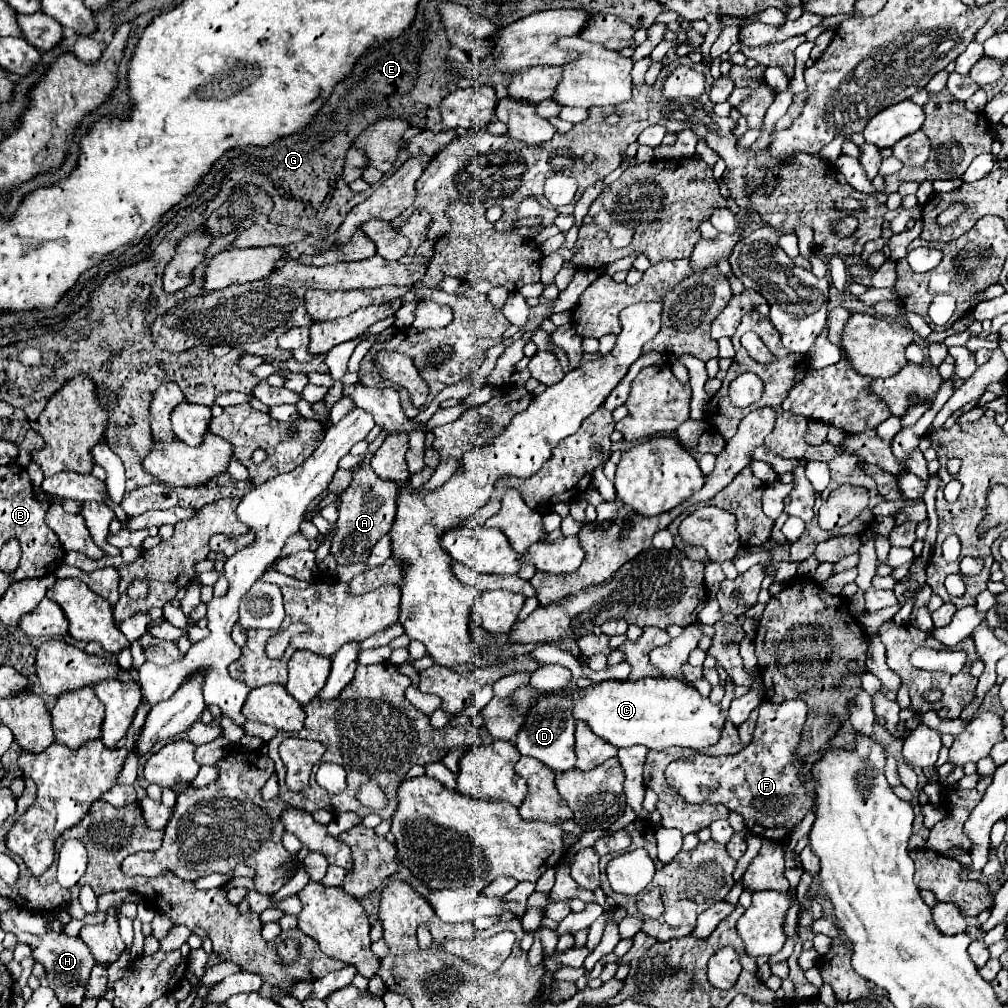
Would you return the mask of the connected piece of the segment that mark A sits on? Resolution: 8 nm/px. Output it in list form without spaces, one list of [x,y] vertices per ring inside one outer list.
[[[372,455],[364,457],[364,461],[354,471],[354,479],[350,487],[340,495],[342,503],[338,507],[338,523],[336,523],[334,543],[330,549],[330,553],[336,557],[340,565],[364,563],[370,557],[372,547],[390,531],[394,523],[398,487],[394,482],[378,479],[370,467],[370,459]]]

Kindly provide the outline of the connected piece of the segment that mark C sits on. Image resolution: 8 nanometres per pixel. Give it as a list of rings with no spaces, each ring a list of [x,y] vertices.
[[[674,677],[640,679],[640,681],[604,681],[590,689],[574,689],[574,717],[590,725],[590,729],[614,747],[644,745],[652,751],[668,747],[706,749],[718,743],[724,729],[720,705],[702,697],[692,685]]]

